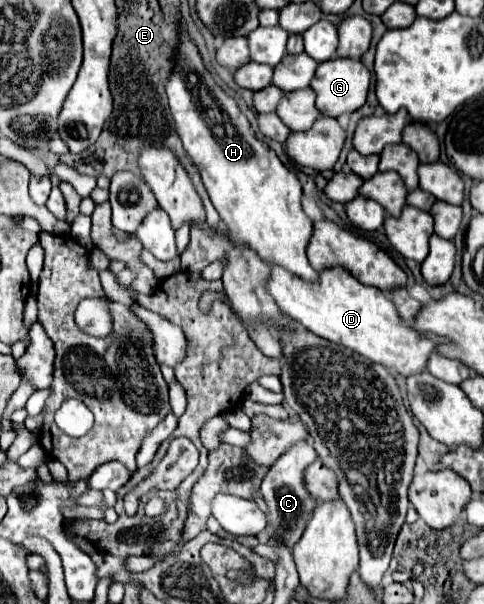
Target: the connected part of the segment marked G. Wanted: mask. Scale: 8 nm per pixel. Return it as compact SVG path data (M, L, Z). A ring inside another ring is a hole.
M330 59L318 65L310 87L316 93L316 107L322 115L338 117L342 113L352 113L366 103L366 93L370 87L370 71L358 59Z

